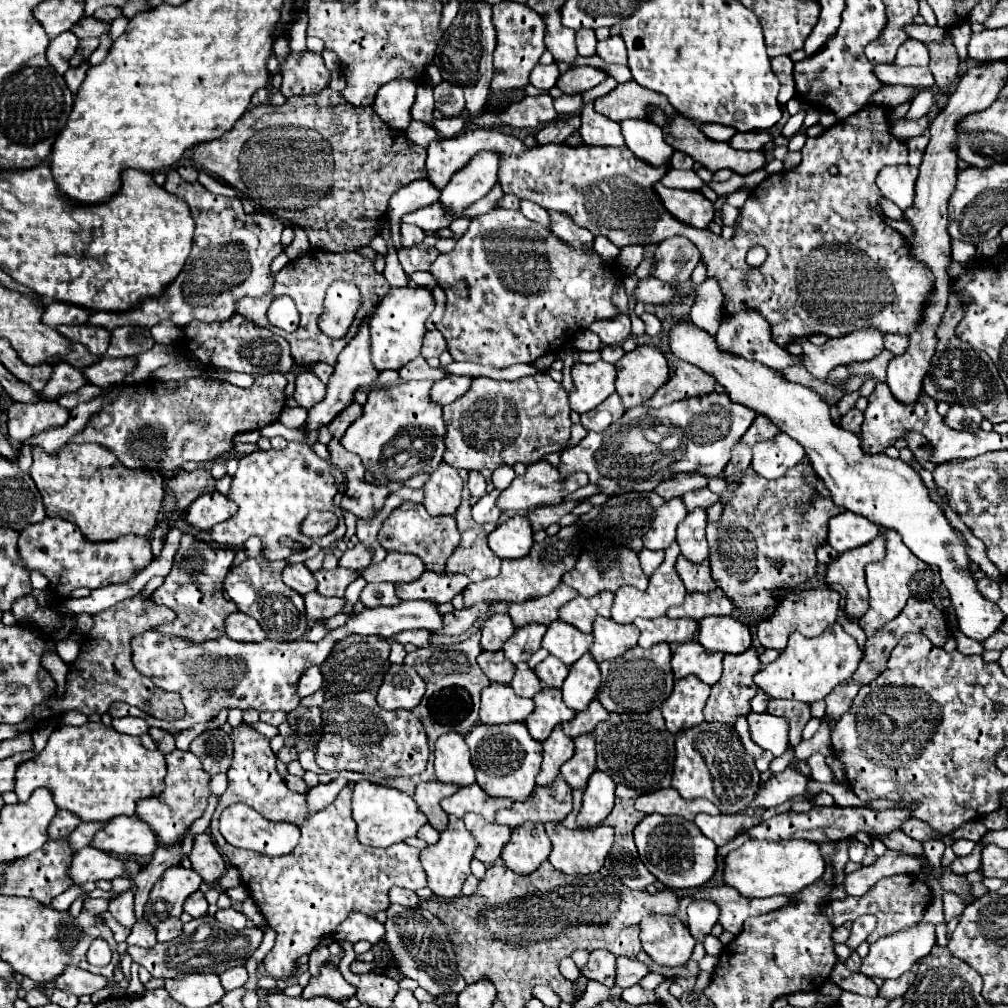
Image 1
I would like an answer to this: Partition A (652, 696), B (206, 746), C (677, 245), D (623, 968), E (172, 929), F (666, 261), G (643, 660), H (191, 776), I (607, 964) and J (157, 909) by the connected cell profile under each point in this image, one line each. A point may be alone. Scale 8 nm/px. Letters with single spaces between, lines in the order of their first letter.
A G
B
C F
D
E
H
I
J

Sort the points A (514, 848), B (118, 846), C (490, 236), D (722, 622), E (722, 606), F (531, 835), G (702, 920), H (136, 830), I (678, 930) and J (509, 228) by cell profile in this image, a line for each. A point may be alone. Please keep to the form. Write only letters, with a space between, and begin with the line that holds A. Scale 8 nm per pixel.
A F
B H
C J
D
E
G
I

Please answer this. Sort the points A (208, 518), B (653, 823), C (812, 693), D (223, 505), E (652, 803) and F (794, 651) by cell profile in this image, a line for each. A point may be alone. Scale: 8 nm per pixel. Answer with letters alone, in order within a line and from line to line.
A D
B
C F
E

